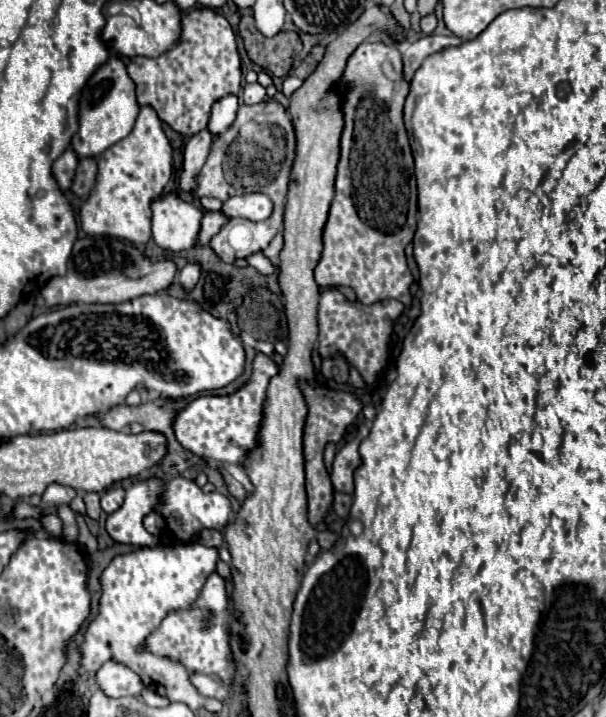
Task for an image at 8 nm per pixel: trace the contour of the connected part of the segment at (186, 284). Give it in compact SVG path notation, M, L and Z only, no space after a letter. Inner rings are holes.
M189 262L181 272L179 272L179 282L183 288L193 288L201 276L201 264L199 262Z

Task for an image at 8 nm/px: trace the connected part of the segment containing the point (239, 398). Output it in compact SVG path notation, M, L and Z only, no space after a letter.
M257 354L253 360L253 380L245 384L231 396L203 396L195 398L187 404L183 412L179 412L173 428L177 440L183 448L191 450L193 454L215 460L223 466L235 464L241 466L245 456L257 448L257 432L261 430L263 420L263 404L267 400L267 386L273 376L277 376L279 366L265 354Z

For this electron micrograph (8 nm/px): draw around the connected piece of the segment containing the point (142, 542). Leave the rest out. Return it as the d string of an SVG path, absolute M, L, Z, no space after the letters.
M151 478L147 482L135 482L125 494L125 504L117 512L107 516L105 522L107 534L119 544L155 548L159 540L157 536L149 534L143 528L143 516L153 512L161 490L163 484L159 478Z

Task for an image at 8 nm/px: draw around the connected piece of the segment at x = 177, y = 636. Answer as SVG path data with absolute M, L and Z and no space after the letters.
M209 576L193 606L187 610L169 612L169 616L165 616L159 628L145 638L141 648L155 656L183 664L189 672L191 684L201 696L227 700L231 696L231 684L235 676L235 662L231 658L229 648L229 620L231 608L225 580L221 576Z

